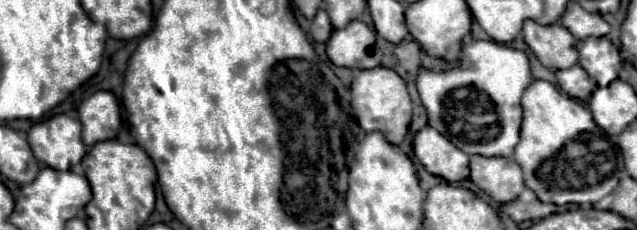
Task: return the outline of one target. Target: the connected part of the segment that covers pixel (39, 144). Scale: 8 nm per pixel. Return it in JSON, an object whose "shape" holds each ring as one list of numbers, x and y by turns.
{"shape":[[54,115,30,127,28,145,40,163,56,171,68,171,86,153,80,133,80,121,68,115]]}

